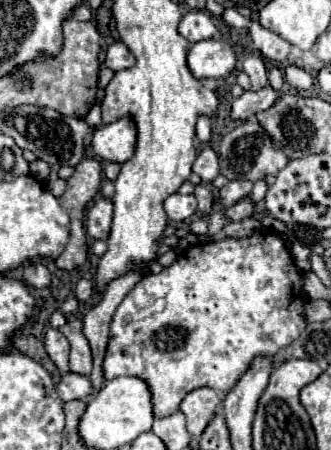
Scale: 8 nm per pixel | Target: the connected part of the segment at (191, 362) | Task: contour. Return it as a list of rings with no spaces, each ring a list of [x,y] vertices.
[[[262,230],[246,238],[226,236],[190,246],[160,274],[144,274],[116,308],[104,358],[104,376],[106,380],[124,374],[144,378],[152,390],[154,416],[174,414],[190,390],[208,386],[218,392],[228,392],[250,368],[254,358],[272,358],[278,350],[290,346],[306,328],[306,304],[304,272],[296,268],[284,238],[276,232]]]

